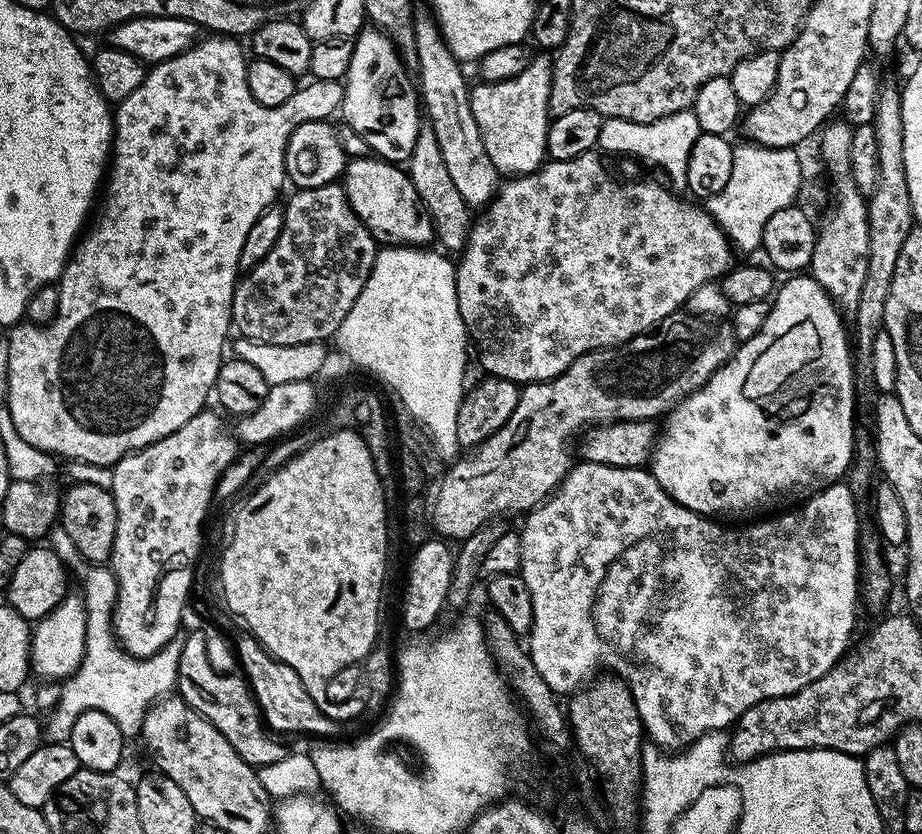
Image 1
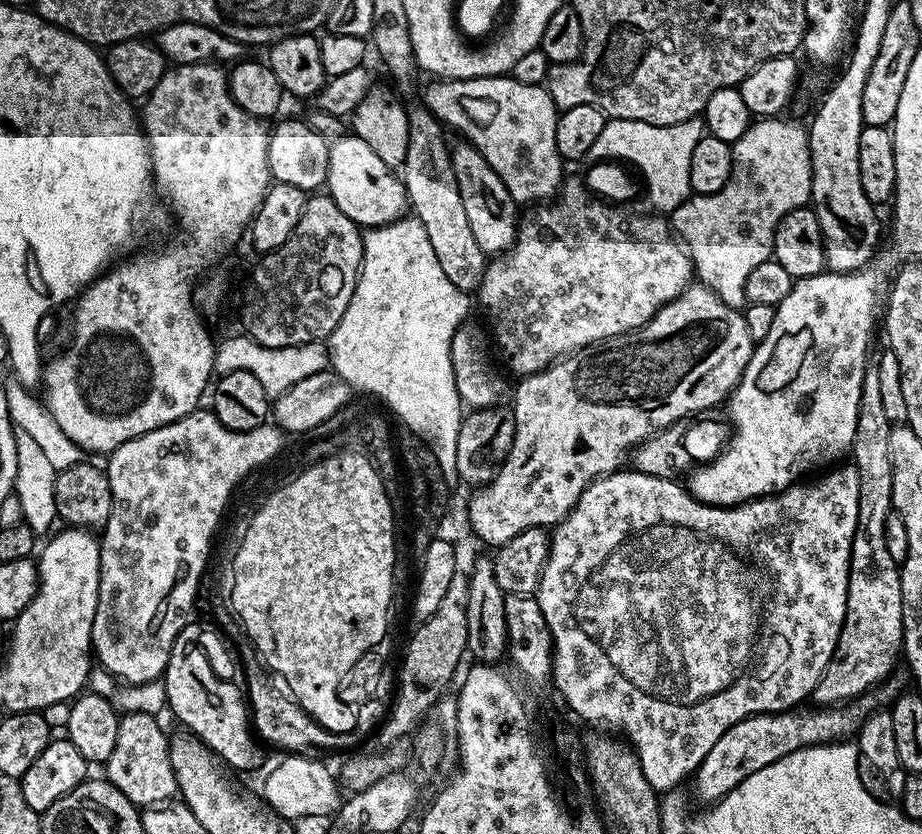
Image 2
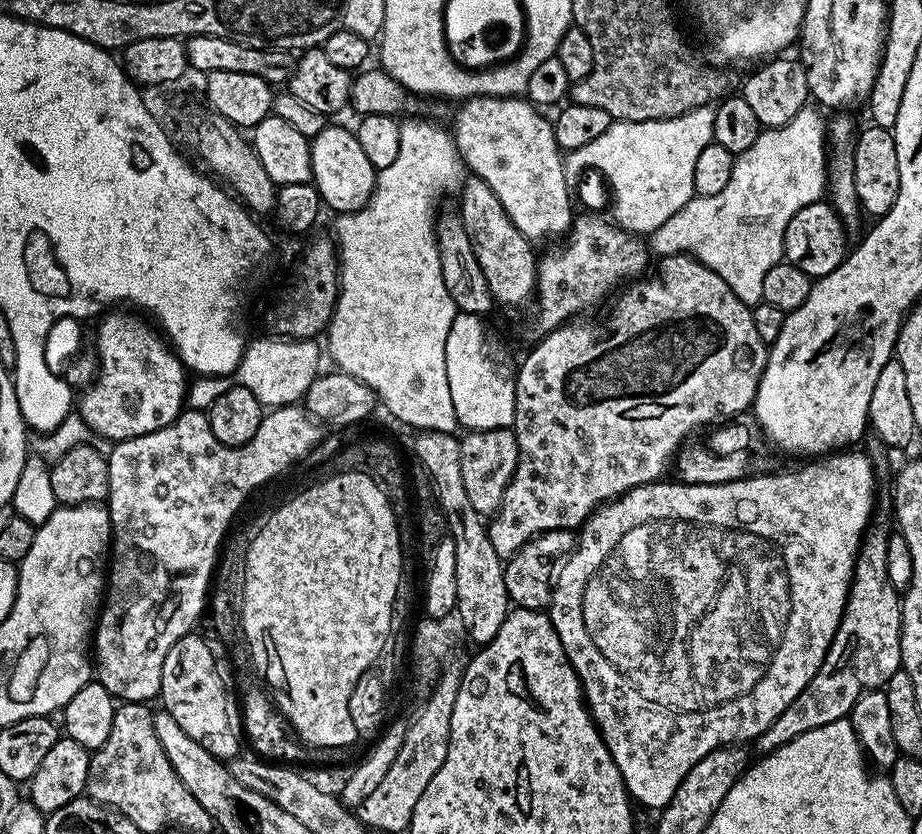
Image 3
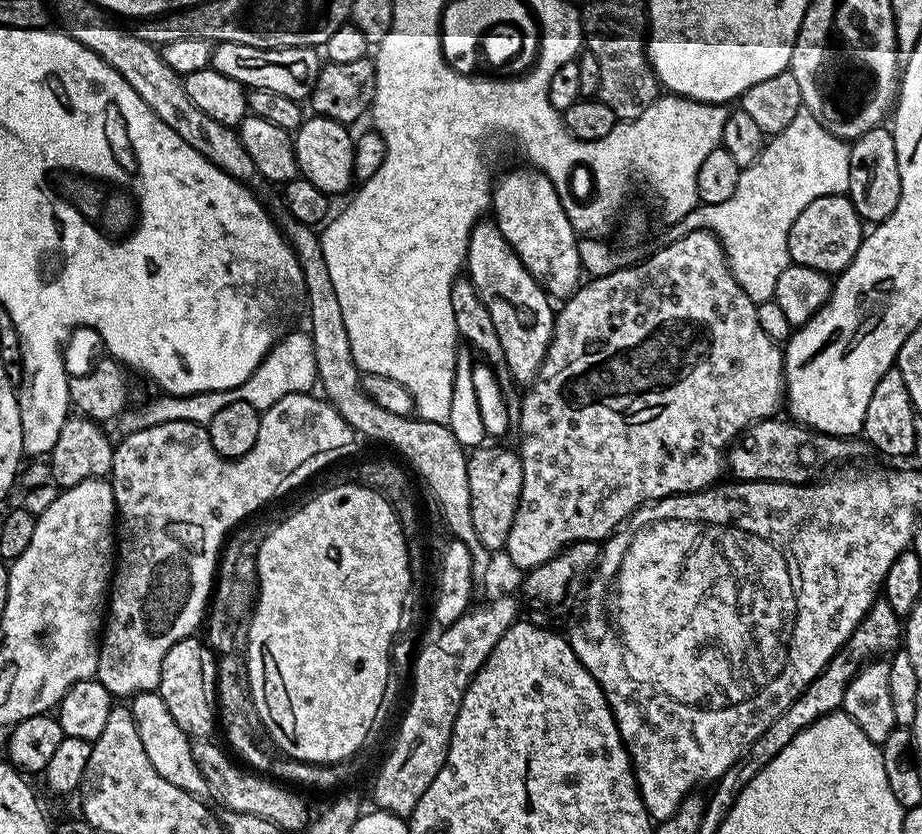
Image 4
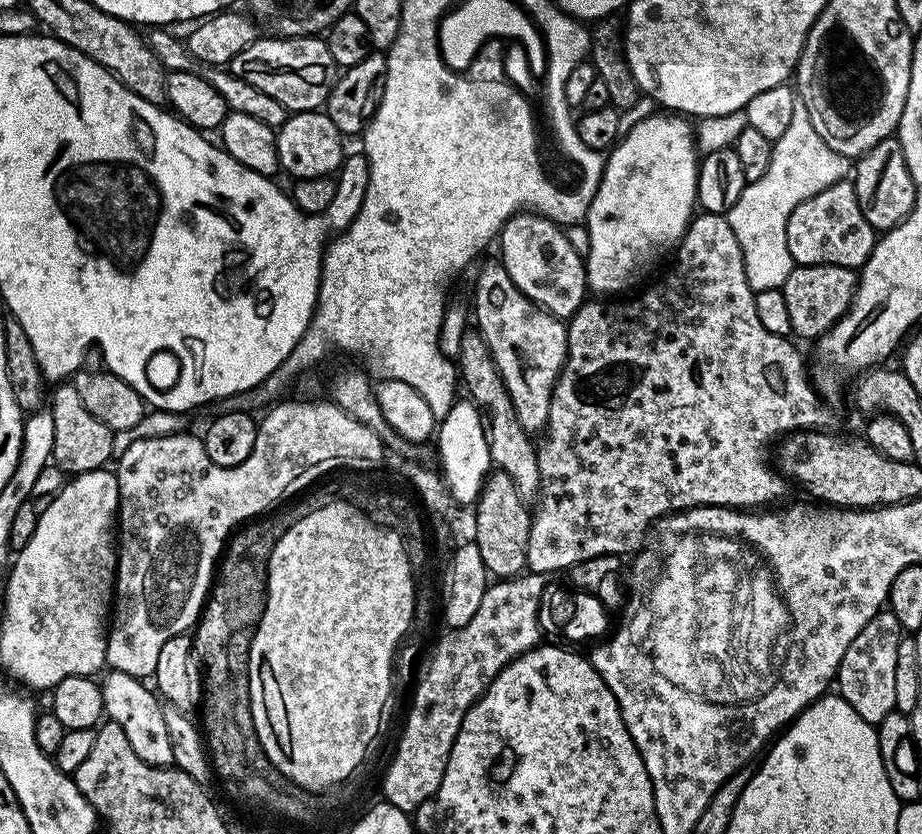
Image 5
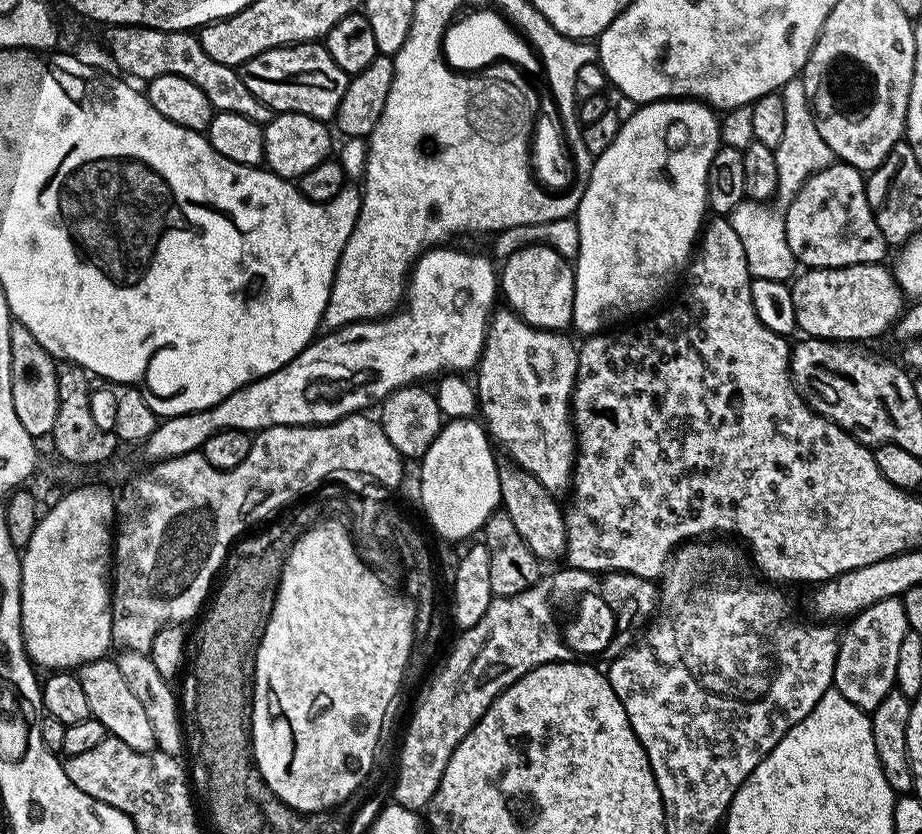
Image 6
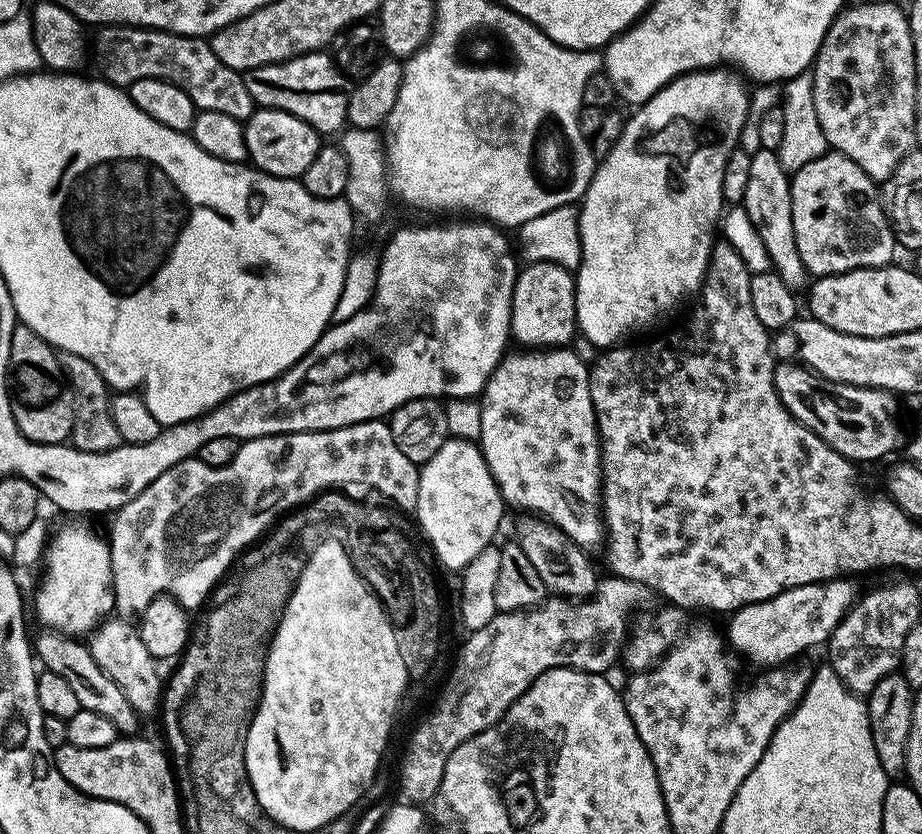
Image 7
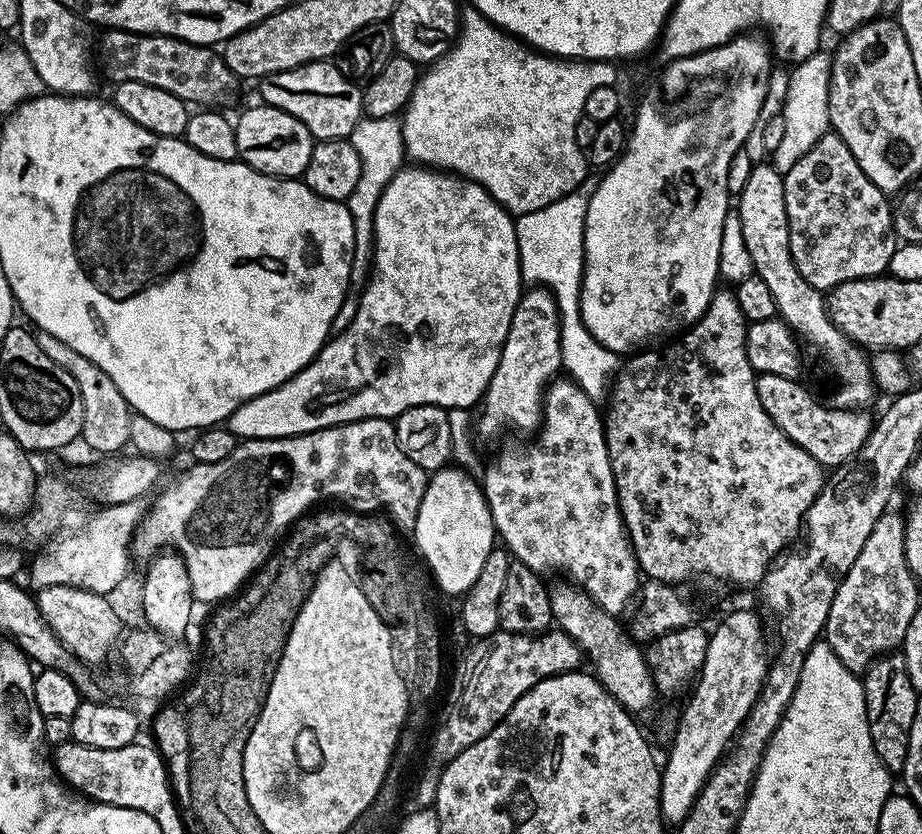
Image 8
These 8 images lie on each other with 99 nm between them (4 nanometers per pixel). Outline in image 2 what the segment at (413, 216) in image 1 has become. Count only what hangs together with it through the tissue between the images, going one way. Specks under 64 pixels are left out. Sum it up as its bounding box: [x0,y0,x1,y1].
[326,134,409,229]

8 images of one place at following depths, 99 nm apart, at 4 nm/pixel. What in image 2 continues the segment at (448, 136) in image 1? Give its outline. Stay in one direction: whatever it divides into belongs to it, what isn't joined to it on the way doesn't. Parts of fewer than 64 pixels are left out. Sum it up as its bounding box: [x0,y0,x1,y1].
[451,142,518,254]

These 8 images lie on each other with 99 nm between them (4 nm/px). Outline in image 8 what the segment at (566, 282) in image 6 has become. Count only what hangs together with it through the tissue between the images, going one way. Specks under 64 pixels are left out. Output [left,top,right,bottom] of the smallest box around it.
[478,287,561,433]

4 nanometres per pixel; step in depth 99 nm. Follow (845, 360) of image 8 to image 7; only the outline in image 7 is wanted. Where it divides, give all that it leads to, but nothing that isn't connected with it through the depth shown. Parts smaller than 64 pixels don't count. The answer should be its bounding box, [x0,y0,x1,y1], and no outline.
[742,148,810,290]

